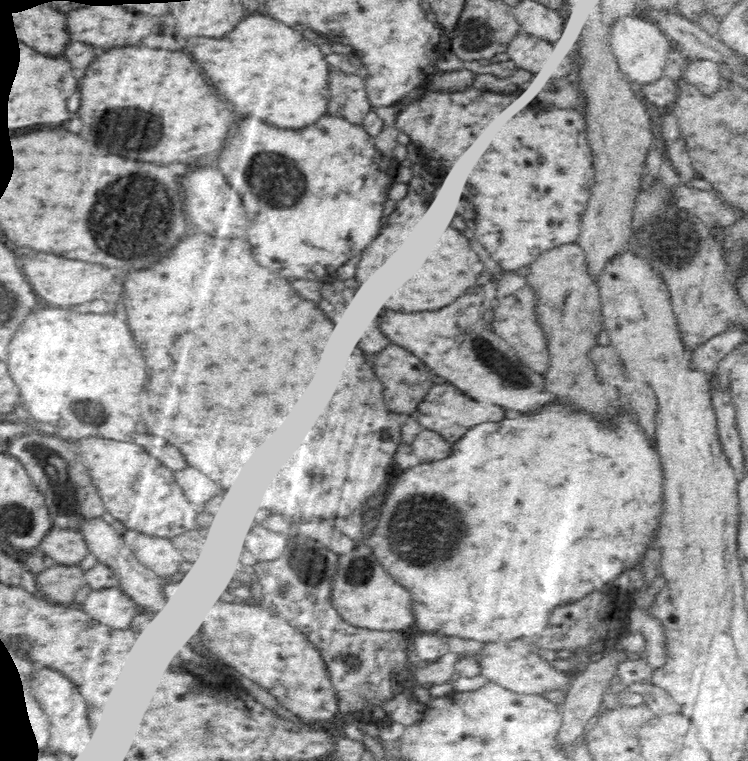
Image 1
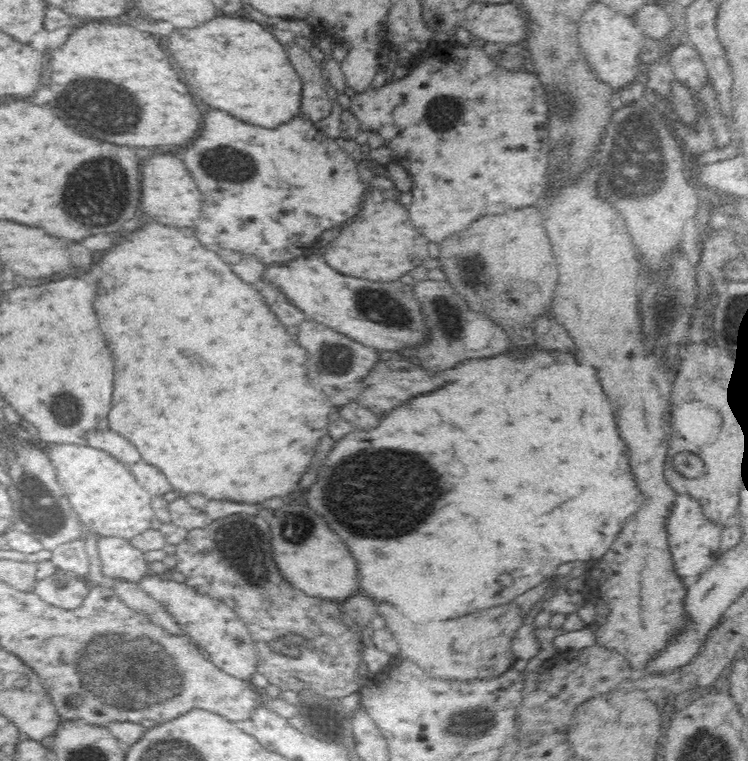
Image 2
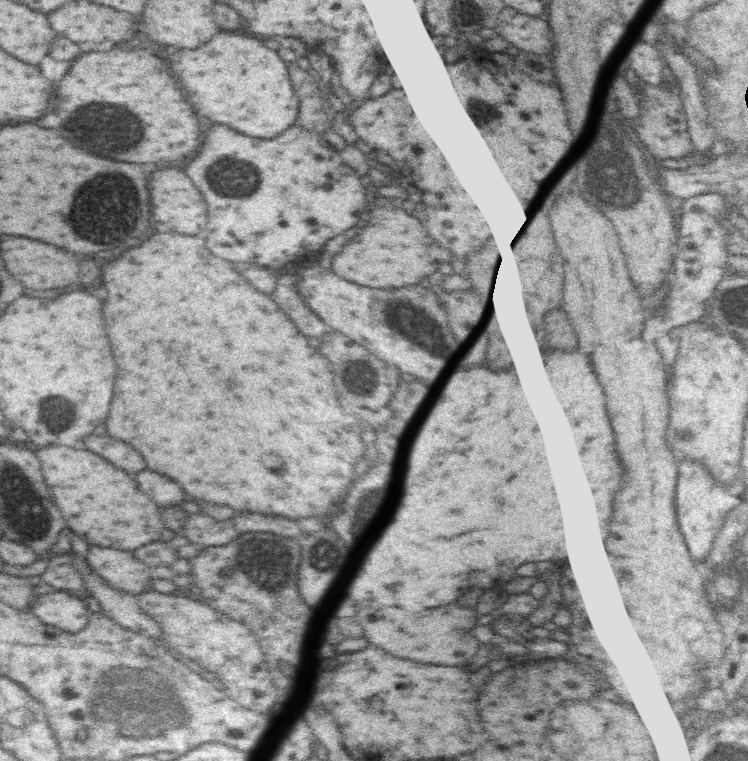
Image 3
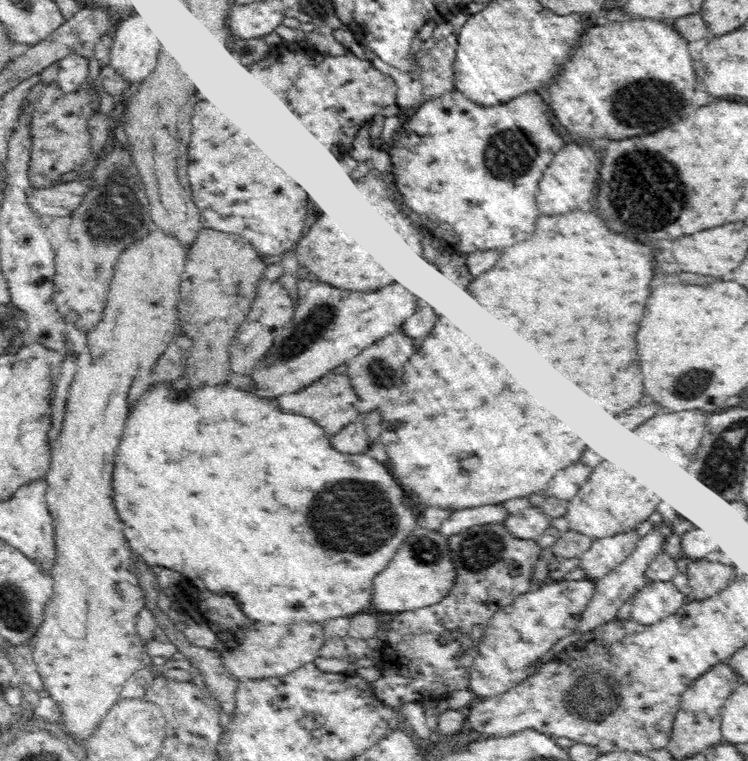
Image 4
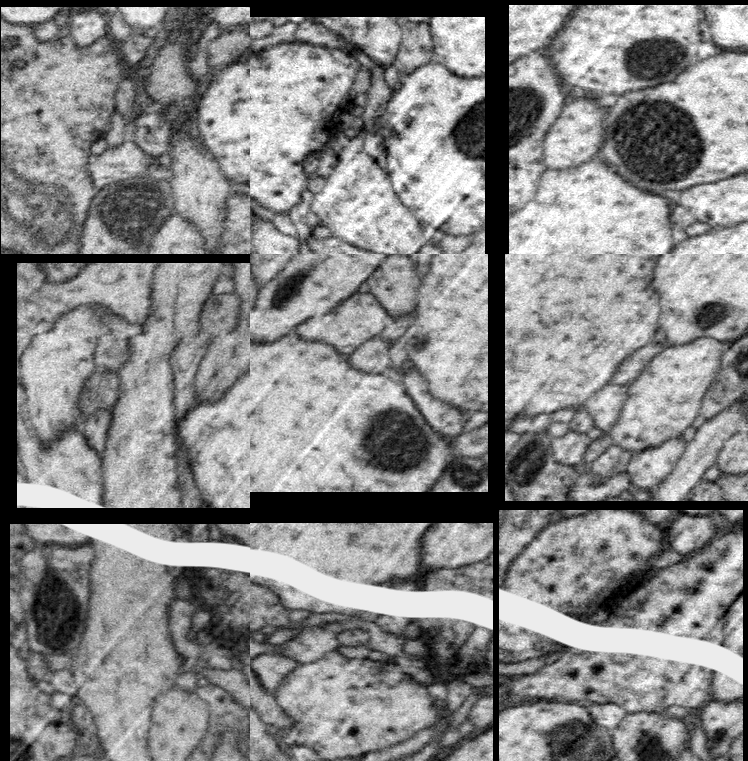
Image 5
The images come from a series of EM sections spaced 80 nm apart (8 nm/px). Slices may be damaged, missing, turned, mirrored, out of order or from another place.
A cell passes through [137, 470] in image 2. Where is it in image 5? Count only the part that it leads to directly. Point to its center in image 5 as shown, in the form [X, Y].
[604, 407]

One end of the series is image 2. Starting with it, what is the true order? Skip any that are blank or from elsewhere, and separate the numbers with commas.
2, 3, 4, 1, 5

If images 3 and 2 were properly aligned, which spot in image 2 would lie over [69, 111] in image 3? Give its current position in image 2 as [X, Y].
[61, 86]

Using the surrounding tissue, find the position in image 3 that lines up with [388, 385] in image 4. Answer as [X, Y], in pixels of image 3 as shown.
[353, 389]

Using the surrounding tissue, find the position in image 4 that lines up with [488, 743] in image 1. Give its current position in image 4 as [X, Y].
[310, 724]

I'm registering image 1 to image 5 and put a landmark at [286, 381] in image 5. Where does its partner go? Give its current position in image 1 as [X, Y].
[521, 465]

